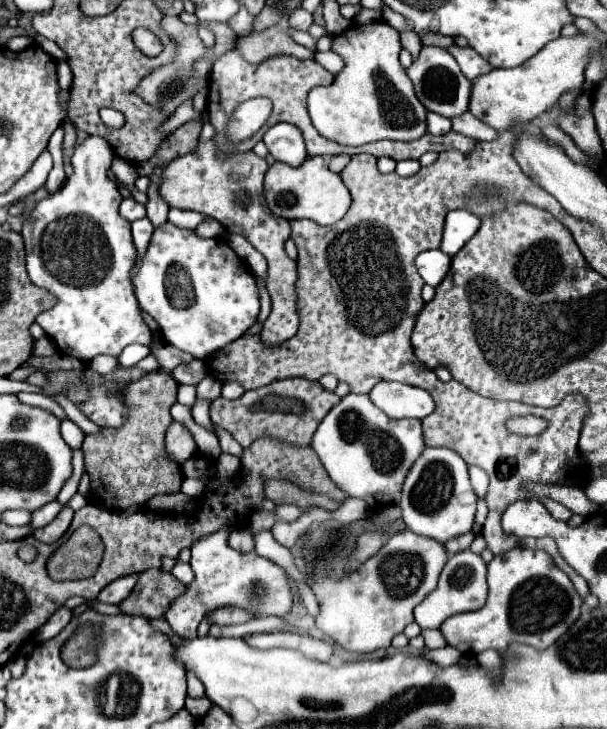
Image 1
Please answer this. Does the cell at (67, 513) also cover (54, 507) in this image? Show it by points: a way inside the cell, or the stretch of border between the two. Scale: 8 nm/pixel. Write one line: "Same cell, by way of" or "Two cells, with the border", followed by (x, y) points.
Two cells, with the border (34, 529), (37, 530), (51, 523), (55, 519), (55, 517), (57, 517), (59, 512), (63, 509), (63, 506)

